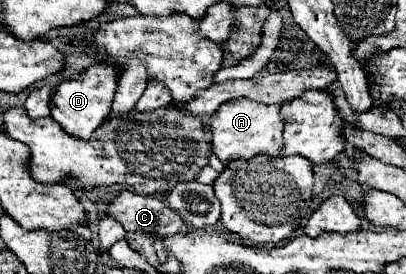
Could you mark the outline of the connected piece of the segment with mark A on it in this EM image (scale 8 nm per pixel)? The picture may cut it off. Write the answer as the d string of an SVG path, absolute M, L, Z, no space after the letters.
M237 98L223 102L209 120L209 132L211 132L211 148L213 154L221 162L237 160L237 158L251 158L255 154L267 154L277 158L279 148L283 144L281 132L283 132L283 120L279 116L279 106L267 106L249 98Z

